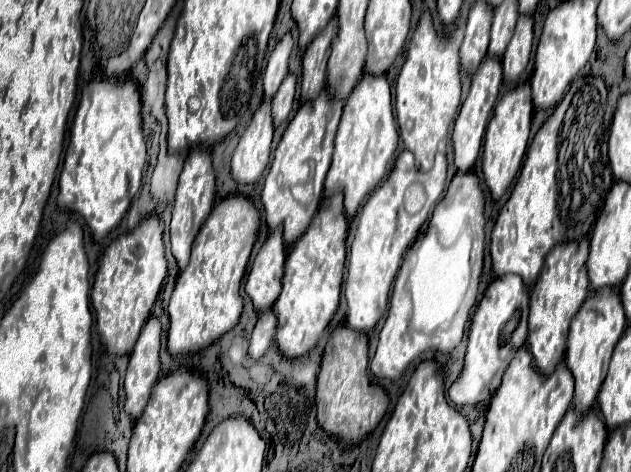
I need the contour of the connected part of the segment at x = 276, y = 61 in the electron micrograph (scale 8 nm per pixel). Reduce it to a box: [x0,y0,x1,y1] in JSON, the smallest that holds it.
[265,32,293,98]

